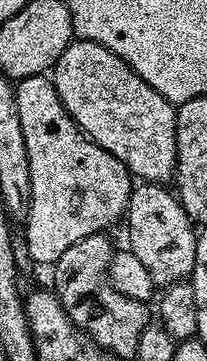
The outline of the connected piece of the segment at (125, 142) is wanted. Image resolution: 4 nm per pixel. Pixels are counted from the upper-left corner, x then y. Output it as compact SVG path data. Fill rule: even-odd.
M75 39L54 65L52 80L60 95L60 103L79 129L100 147L104 147L104 151L116 155L116 159L120 159L120 163L124 163L135 178L146 183L166 183L173 178L178 162L175 106L166 101L164 95L148 87L148 83L144 83L144 79L140 79L140 75L136 75L136 71L132 71L124 59L112 55L108 47L100 47L100 43Z

